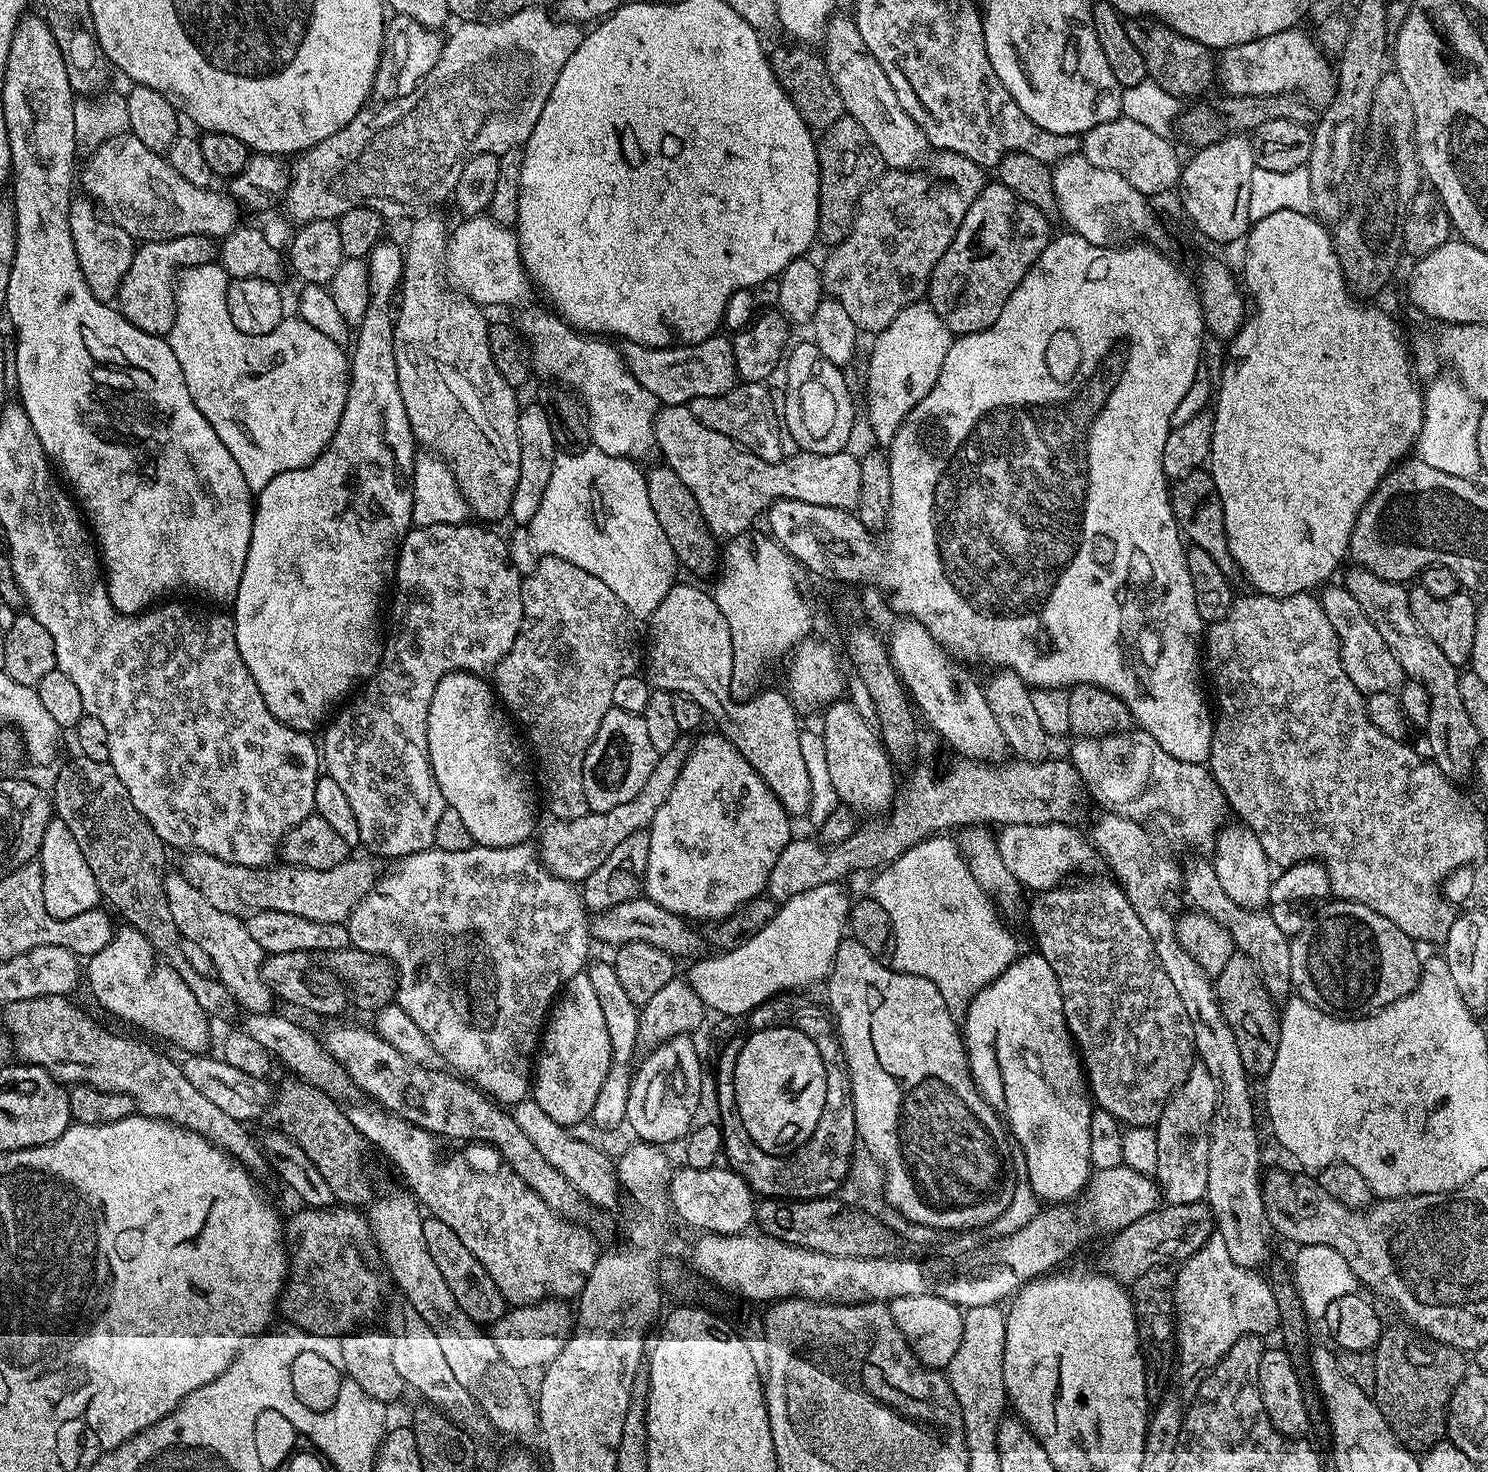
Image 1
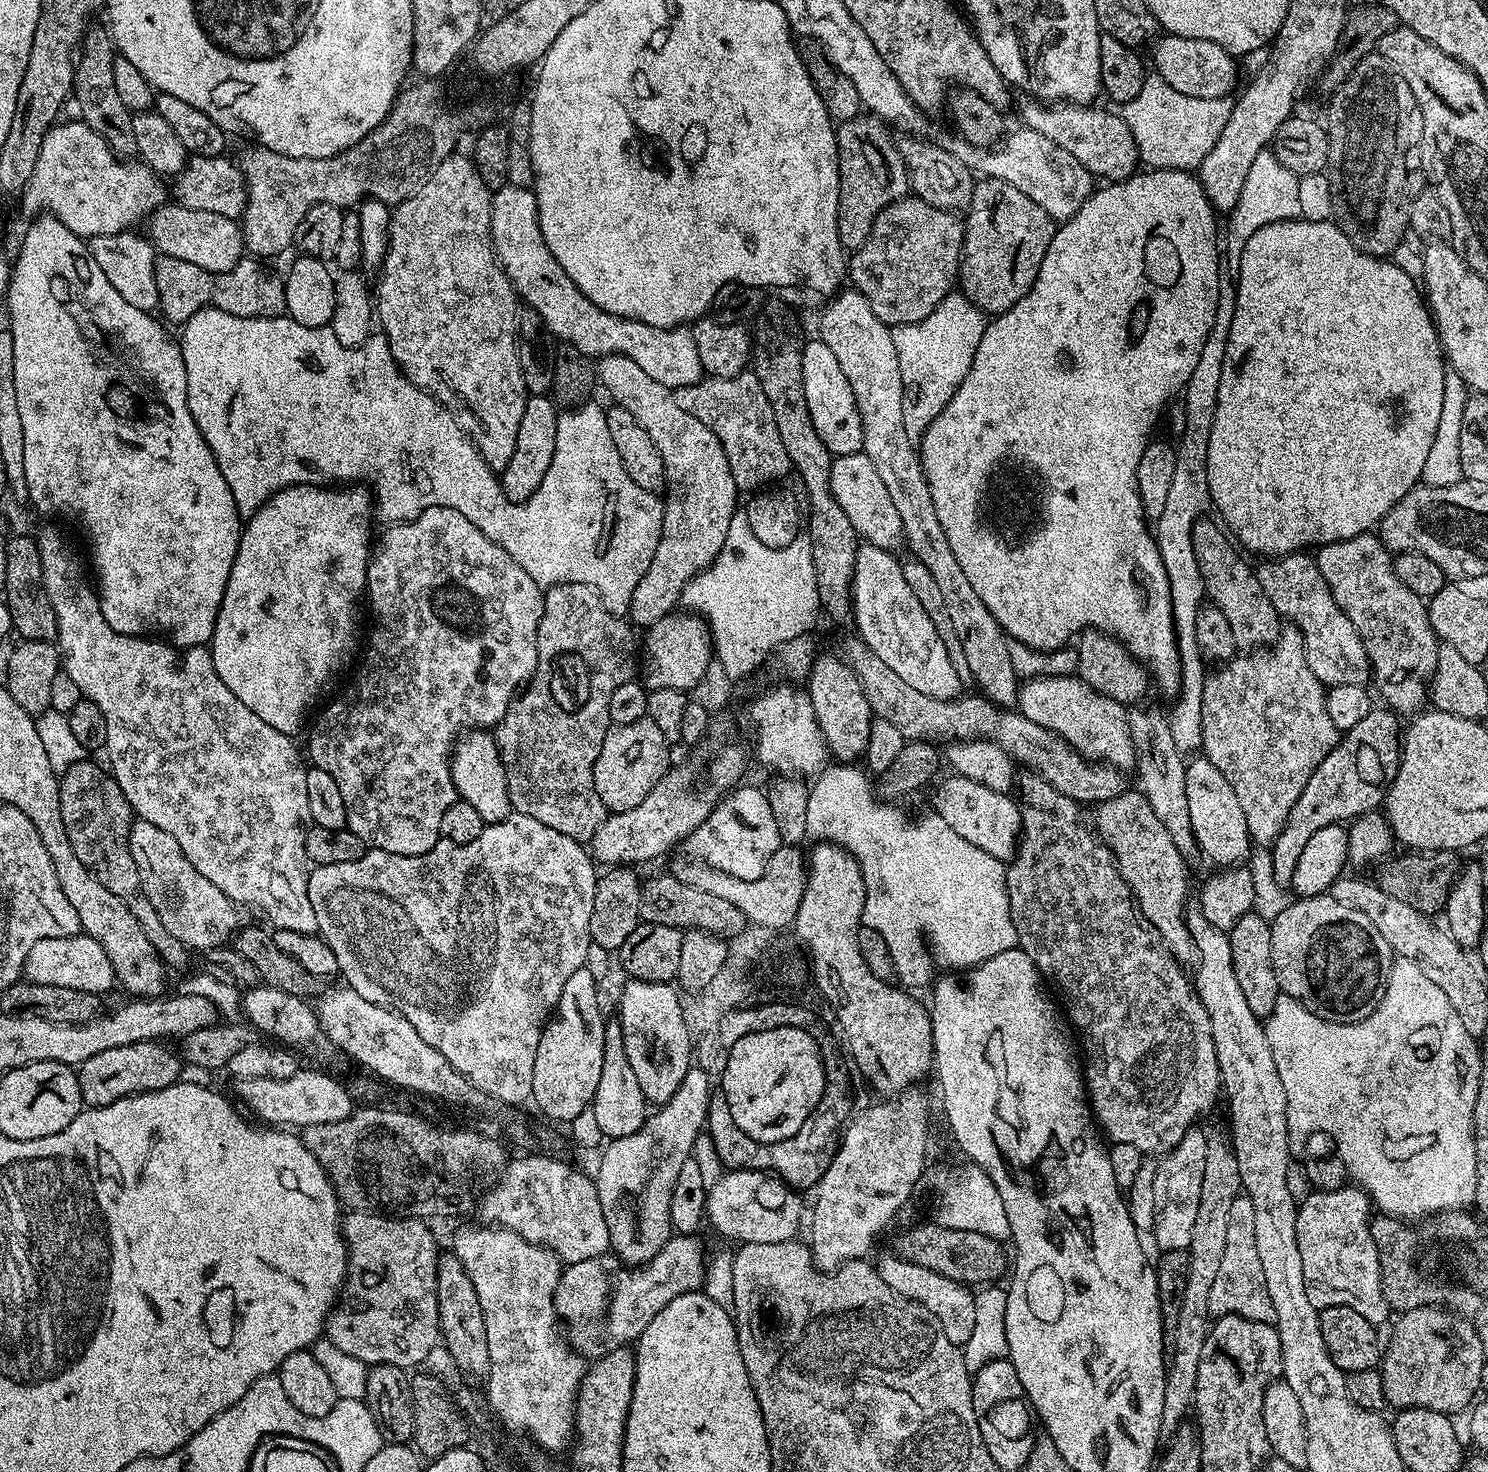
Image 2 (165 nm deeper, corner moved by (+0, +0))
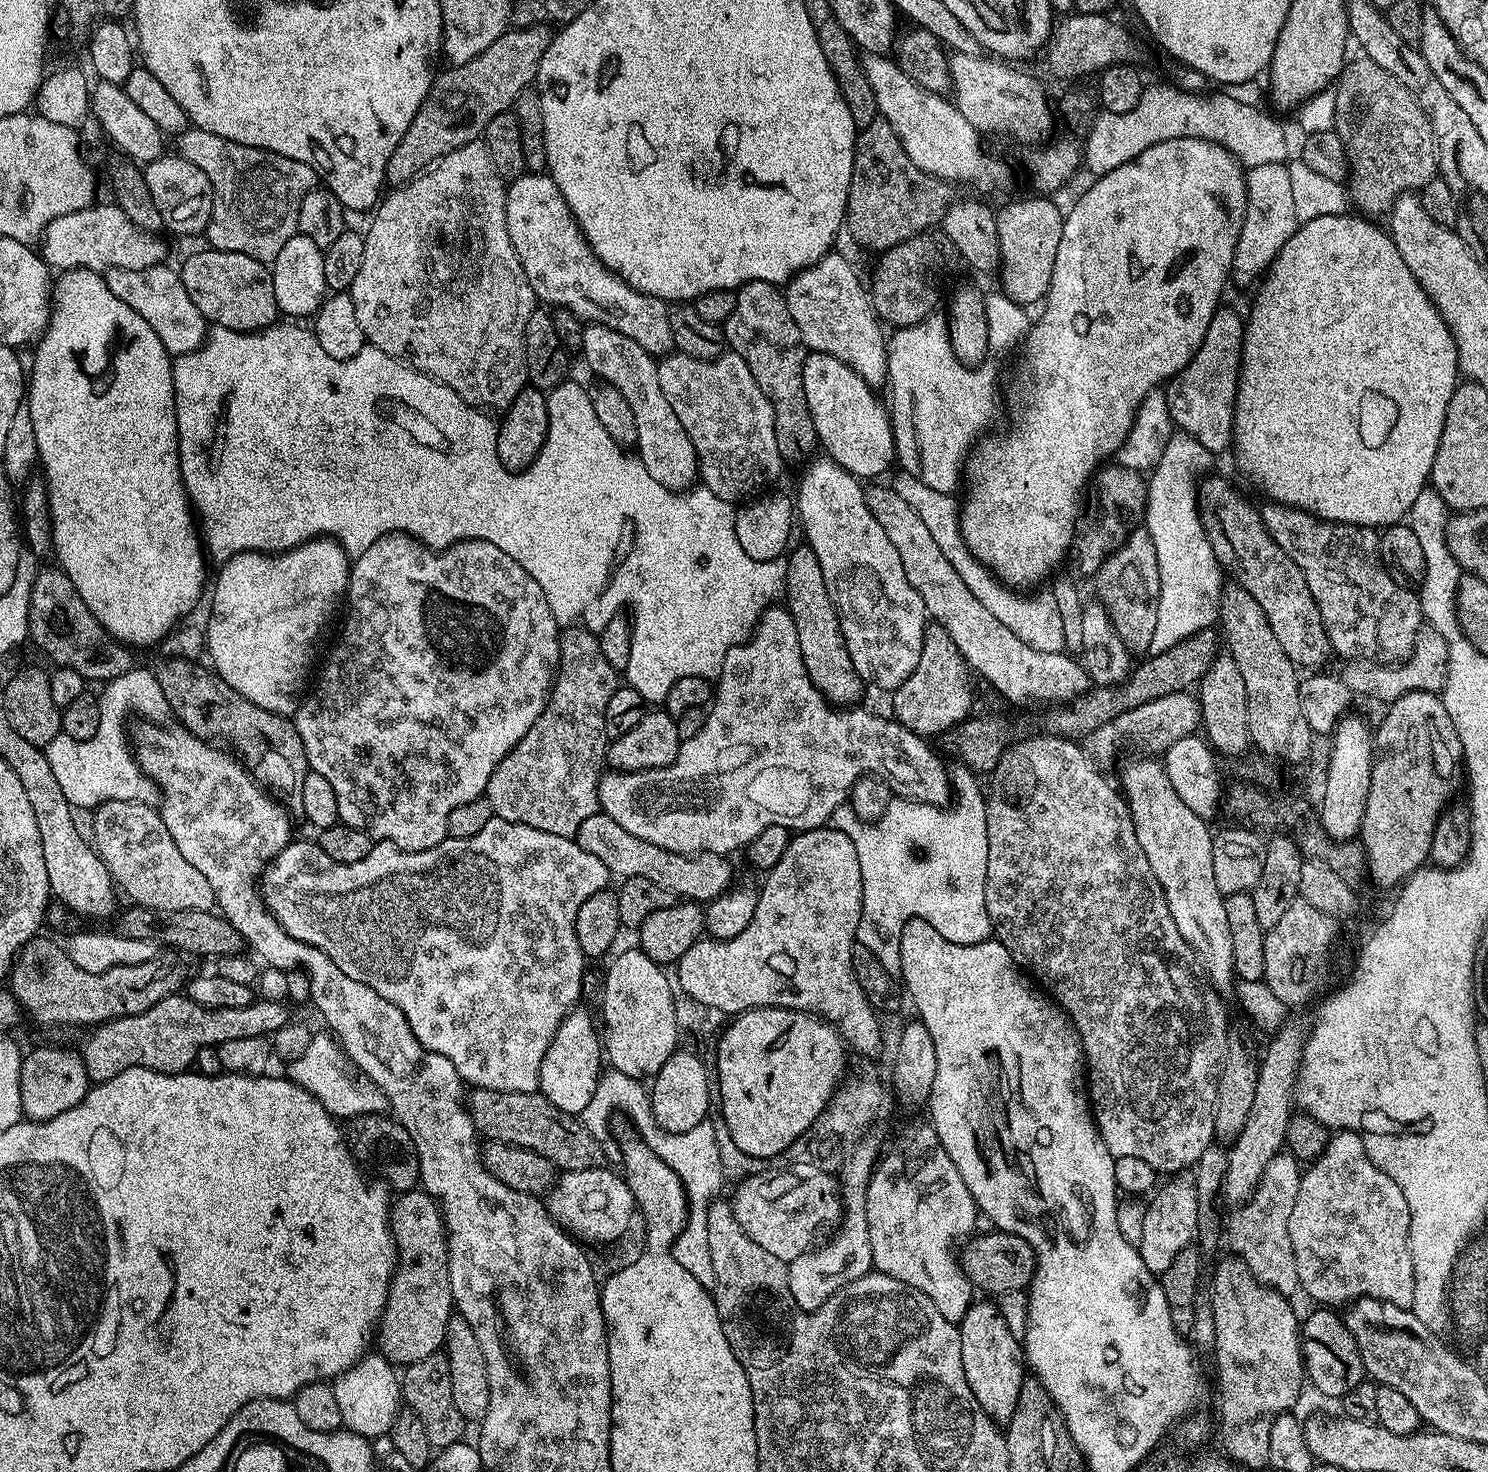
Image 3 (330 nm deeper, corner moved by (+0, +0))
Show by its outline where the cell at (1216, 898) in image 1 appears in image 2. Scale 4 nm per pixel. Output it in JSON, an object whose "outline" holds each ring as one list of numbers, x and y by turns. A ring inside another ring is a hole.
{"outline":[[1139,704,1128,710,1128,721,1131,741,1134,742,1135,748,1135,771,1140,774,1138,790,1149,800,1151,809,1157,814,1162,825,1166,826,1181,855,1191,858,1192,855,1197,855,1198,849,1190,824,1190,810,1186,806,1186,760,1174,745,1169,719,1158,707]]}

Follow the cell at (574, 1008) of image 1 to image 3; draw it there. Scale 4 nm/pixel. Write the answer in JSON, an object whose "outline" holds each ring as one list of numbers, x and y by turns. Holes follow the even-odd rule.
{"outline":[[577,1006,569,1012,568,1017,558,1026,558,1034,554,1034,554,1042,550,1042,550,1050,546,1050,546,1058,542,1058,540,1071,540,1095,545,1096,558,1110,569,1112,579,1117,582,1110,594,1098,594,1090,600,1081,602,1071,602,1036,598,1024,583,1006]]}

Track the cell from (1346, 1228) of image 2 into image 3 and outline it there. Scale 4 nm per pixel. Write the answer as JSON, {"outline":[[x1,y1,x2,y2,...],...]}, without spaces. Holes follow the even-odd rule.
{"outline":[[1336,1130,1328,1137,1328,1145,1317,1160,1303,1169,1298,1199,1290,1214,1290,1246,1294,1246,1294,1262,1298,1262,1300,1288,1320,1306,1347,1305,1369,1296,1399,1308,1411,1309,1414,1302,1414,1262,1410,1254,1410,1206,1406,1194,1398,1190,1398,1182,1390,1178,1366,1154,1358,1132]]}

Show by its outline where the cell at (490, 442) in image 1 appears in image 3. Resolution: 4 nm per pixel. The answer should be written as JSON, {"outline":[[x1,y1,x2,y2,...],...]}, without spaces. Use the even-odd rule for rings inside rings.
{"outline":[[473,142,441,156,431,168,421,172,415,180,399,185,389,196,387,193,376,205,371,216,372,225,369,226,368,232,363,233,362,266,358,269,358,278,354,278,350,289,354,310,358,313,358,326,362,326,365,341,371,347,402,361,409,368,415,368,439,384,445,384,473,408,507,410,514,398,518,398,520,391,526,387,528,367,524,357,524,331,526,322,530,322,530,314,537,311,538,301,534,290,528,285,522,262,510,242,510,230,506,230,506,184,494,170,488,148,483,142]]}

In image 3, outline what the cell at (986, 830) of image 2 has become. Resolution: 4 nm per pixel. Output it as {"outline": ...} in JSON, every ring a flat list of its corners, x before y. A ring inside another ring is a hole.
{"outline":[[773,606,760,615,752,635,743,642,736,644,726,654,726,662,722,662,722,674,714,684,714,699,707,709,702,730,689,740,681,740,680,753,672,764,665,768,647,768,641,772,617,772,608,770,600,777,598,794,600,795,599,811,605,812,626,834,634,834,634,838,642,838,646,842,654,842,654,846,662,846,662,850,681,852,687,856,697,856,700,852,709,852,727,857,728,852,747,849,770,826,782,826,789,833,808,832,811,828,823,828,831,821,834,810,838,810,851,797,852,784,860,776,877,776,890,786,893,797,901,800,913,800,923,804,938,804,941,806,953,799,954,784,950,772,940,765,927,739,918,733,911,732,906,726,899,724,887,715,879,716,876,712,867,712,864,706,833,706,828,699,810,682,810,674,806,674,806,666,802,662,802,650,798,646,798,630,794,626,794,618,788,613,787,607]]}

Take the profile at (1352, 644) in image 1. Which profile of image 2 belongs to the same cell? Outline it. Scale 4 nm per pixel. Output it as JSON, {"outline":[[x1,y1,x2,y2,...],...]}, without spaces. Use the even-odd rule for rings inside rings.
{"outline":[[1307,551,1289,552,1287,556,1265,559,1255,565,1258,582,1262,582,1262,590,1266,590,1266,598,1278,610,1285,621,1299,628,1304,636,1304,653,1310,670,1314,670,1314,678,1318,678,1326,686,1334,684,1369,683,1372,667,1366,654,1366,646,1354,630,1354,622,1346,618,1342,606,1334,602,1334,594,1330,594,1330,586,1326,578,1322,578,1322,570,1318,570,1315,559]]}

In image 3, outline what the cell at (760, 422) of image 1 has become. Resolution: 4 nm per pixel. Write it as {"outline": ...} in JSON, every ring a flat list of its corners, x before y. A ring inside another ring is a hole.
{"outline":[[731,350,715,356,713,360,690,358,673,351,657,363,656,369,658,386,662,386,662,394,666,394,670,410,678,414,678,422,682,422,682,430,686,432,696,451,698,476,703,487,718,494,718,498,736,502,741,498,751,497,760,490,755,488,779,478,782,457,778,450,778,438,774,438,774,410,770,410,766,394,762,394,758,382,754,382,754,374,750,374,750,366,746,366,743,358]]}

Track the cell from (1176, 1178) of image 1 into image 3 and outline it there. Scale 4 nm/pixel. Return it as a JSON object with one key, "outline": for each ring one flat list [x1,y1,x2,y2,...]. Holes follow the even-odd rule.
{"outline":[[1176,1174,1165,1180,1168,1181,1165,1184,1163,1181,1147,1201,1146,1218,1142,1218,1142,1238,1138,1245,1142,1262,1157,1274,1167,1270,1170,1262,1174,1262,1174,1254,1189,1247,1198,1236,1198,1194,1191,1175]]}

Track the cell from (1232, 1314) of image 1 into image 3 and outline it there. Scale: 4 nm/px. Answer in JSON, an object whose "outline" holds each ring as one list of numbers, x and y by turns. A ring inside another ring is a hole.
{"outline":[[1281,1150,1266,1165,1266,1170,1262,1170,1262,1178,1254,1190,1254,1194,1247,1202,1239,1205,1232,1217,1226,1220,1226,1244,1228,1244,1233,1253,1240,1257,1246,1266,1267,1288,1272,1288,1278,1294,1292,1298,1295,1292,1300,1288,1300,1279,1298,1278,1298,1262,1294,1262,1294,1246,1290,1246,1290,1214,1294,1210,1294,1201,1298,1199,1298,1186,1302,1175,1301,1161,1287,1151]]}

